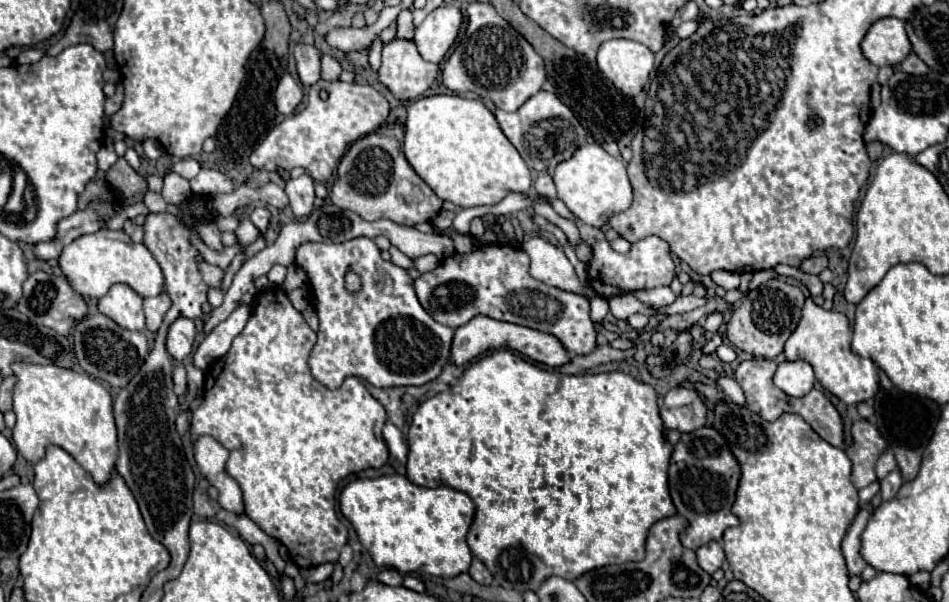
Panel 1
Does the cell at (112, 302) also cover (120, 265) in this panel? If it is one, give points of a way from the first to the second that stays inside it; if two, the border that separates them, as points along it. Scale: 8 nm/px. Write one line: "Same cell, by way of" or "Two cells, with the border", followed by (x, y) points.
Two cells, with the border (99, 300), (117, 283), (128, 285), (143, 298)

